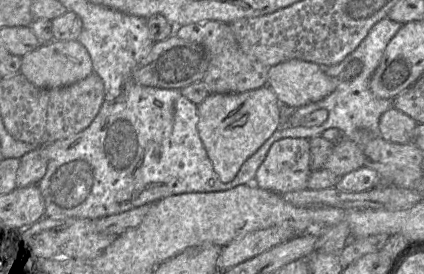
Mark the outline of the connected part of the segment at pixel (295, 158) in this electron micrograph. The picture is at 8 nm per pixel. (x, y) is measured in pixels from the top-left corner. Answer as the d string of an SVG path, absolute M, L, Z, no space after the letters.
M284 138L272 144L253 184L278 194L304 190L311 172L309 140Z

